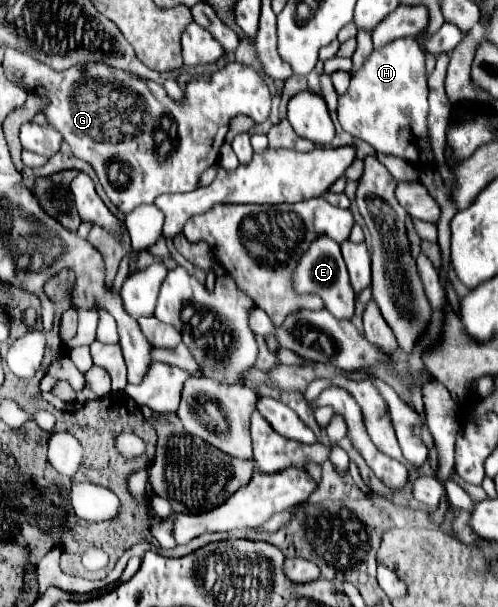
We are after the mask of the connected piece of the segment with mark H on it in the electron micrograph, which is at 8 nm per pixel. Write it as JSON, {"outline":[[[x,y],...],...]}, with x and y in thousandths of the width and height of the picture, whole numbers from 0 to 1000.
{"outline":[[[801,63],[745,86],[729,112],[705,125],[697,155],[681,158],[681,204],[693,217],[741,234],[757,250],[801,257],[825,270],[869,270],[857,221],[853,89],[833,63]]]}

